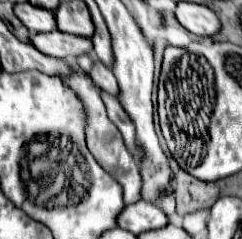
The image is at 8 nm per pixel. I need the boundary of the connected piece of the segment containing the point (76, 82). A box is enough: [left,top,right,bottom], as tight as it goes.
[63,66,141,204]

